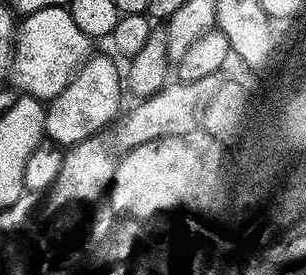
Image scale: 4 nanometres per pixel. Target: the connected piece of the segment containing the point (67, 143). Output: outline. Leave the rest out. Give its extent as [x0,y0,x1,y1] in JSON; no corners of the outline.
[44,52,123,148]

